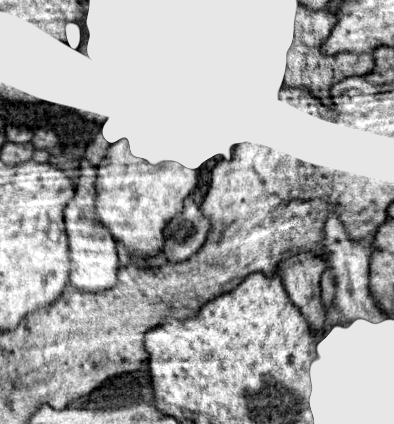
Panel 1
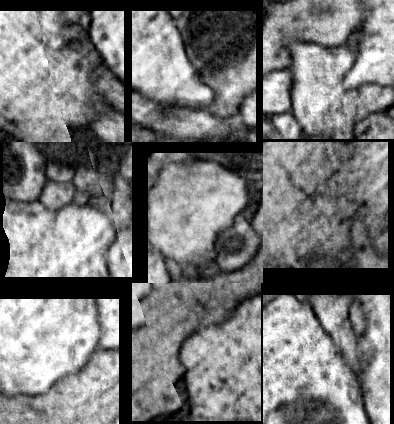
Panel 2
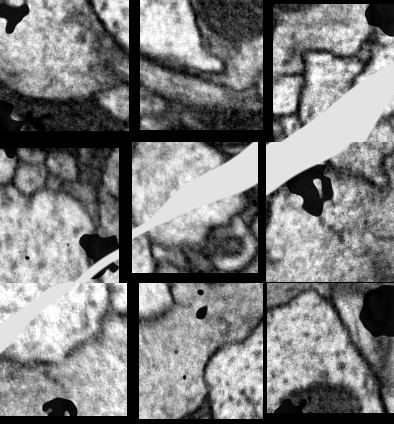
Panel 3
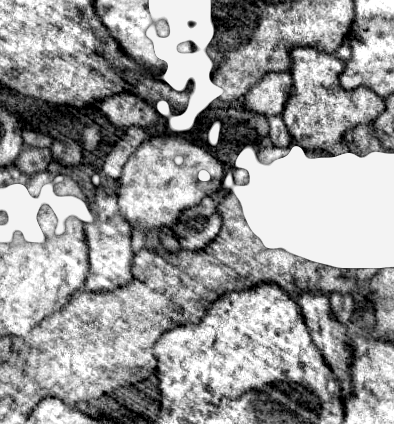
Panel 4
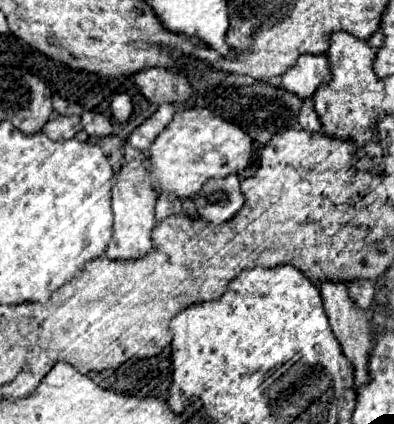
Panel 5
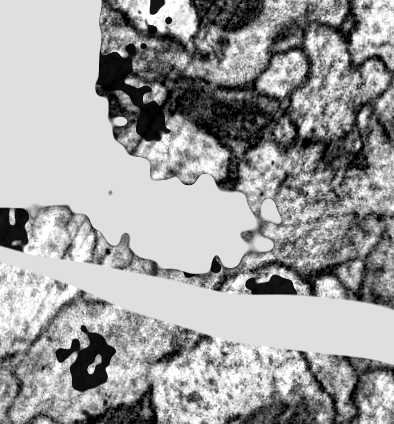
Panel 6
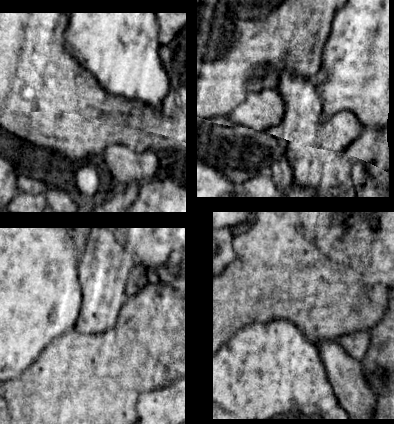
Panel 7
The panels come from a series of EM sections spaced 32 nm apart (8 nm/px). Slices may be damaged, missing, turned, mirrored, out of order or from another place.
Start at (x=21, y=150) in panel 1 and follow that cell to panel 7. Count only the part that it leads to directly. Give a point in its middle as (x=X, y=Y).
(x=29, y=207)

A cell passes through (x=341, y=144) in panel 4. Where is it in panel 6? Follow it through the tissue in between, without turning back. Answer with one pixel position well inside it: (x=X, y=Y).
(x=327, y=105)

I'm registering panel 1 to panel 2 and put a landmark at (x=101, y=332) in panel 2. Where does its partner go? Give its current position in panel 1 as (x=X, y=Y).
(x=72, y=268)

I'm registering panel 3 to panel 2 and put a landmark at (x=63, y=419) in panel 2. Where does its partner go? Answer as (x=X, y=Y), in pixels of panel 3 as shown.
(x=83, y=395)

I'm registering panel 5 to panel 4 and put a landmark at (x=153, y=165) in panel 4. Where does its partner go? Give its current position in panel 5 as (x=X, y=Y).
(x=181, y=138)

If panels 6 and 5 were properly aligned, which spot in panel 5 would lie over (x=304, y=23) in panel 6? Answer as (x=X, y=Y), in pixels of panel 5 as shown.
(x=332, y=32)

